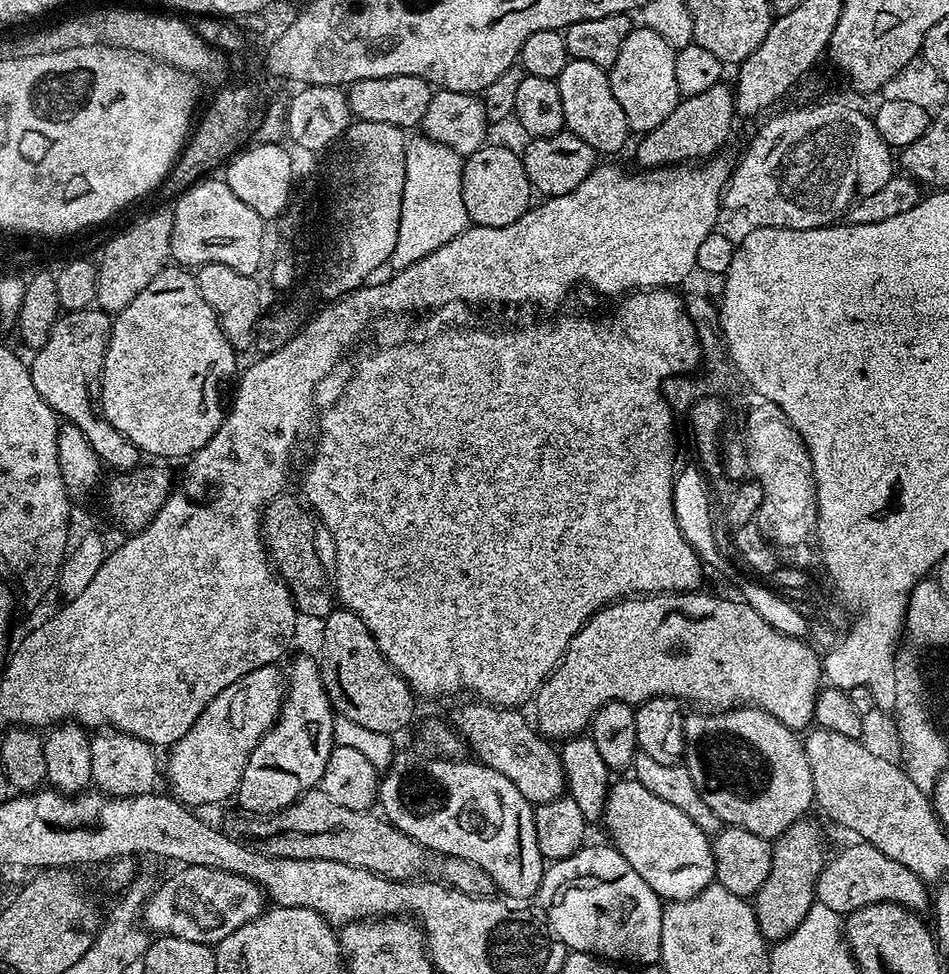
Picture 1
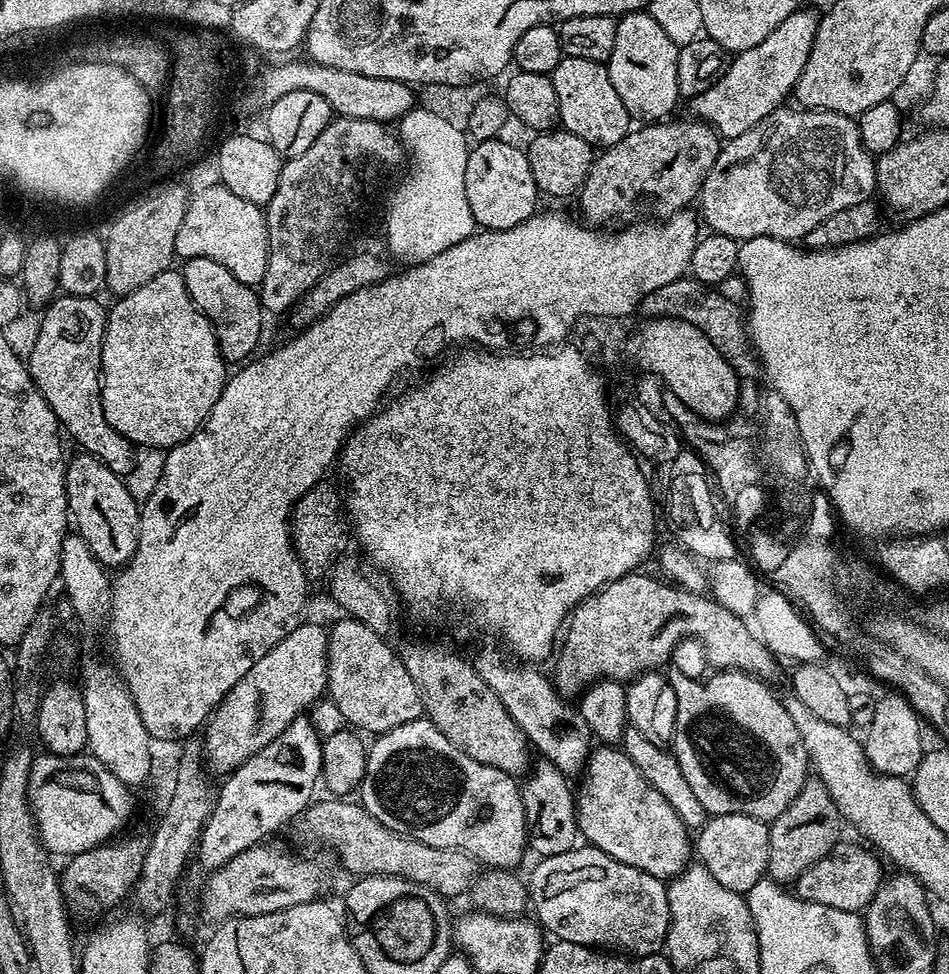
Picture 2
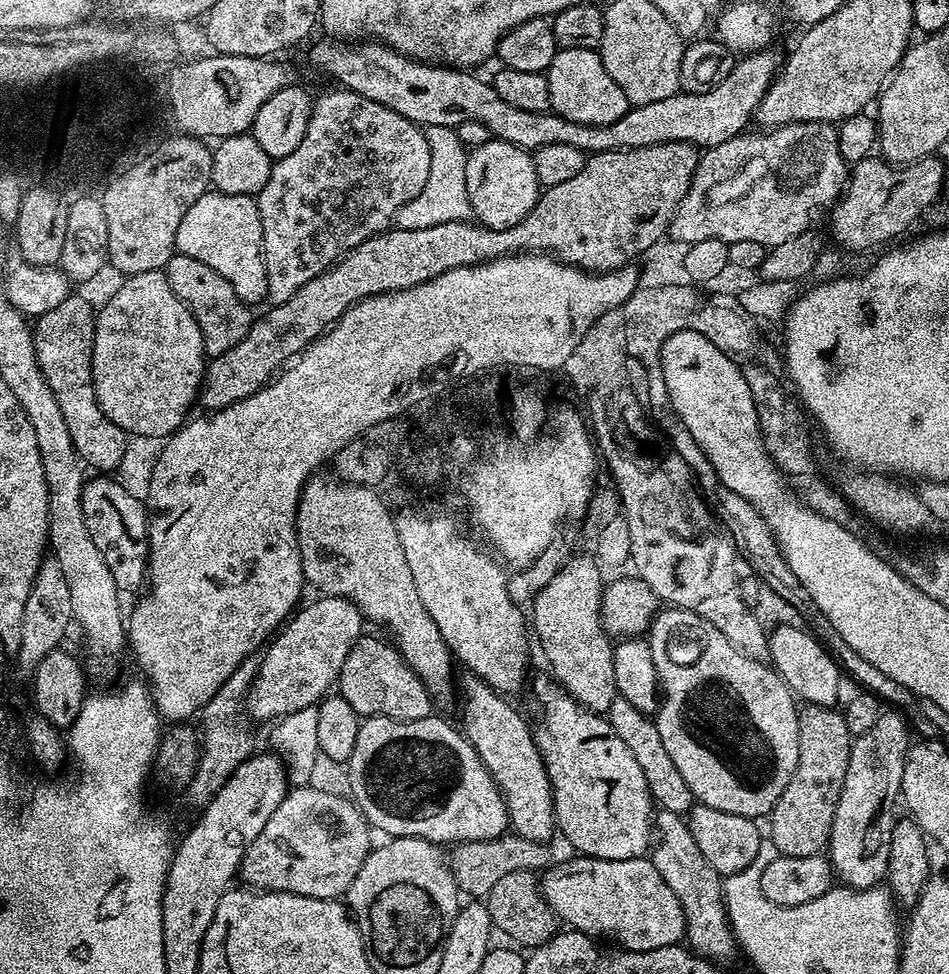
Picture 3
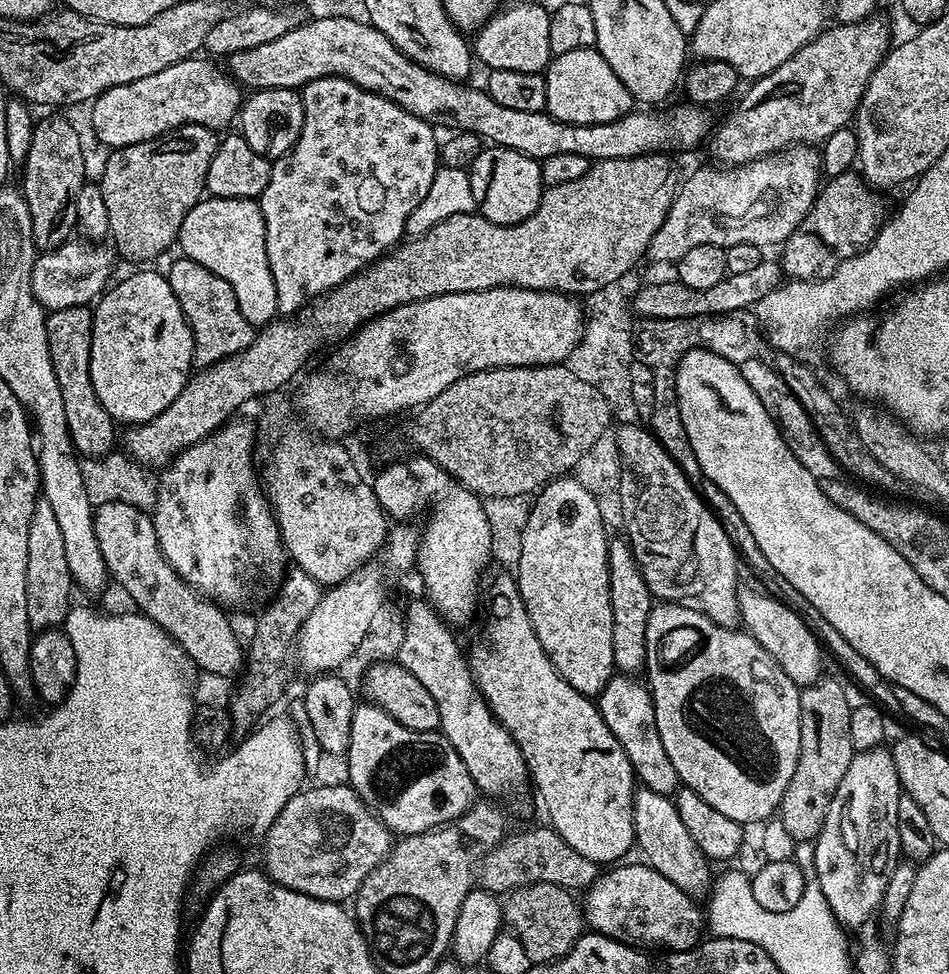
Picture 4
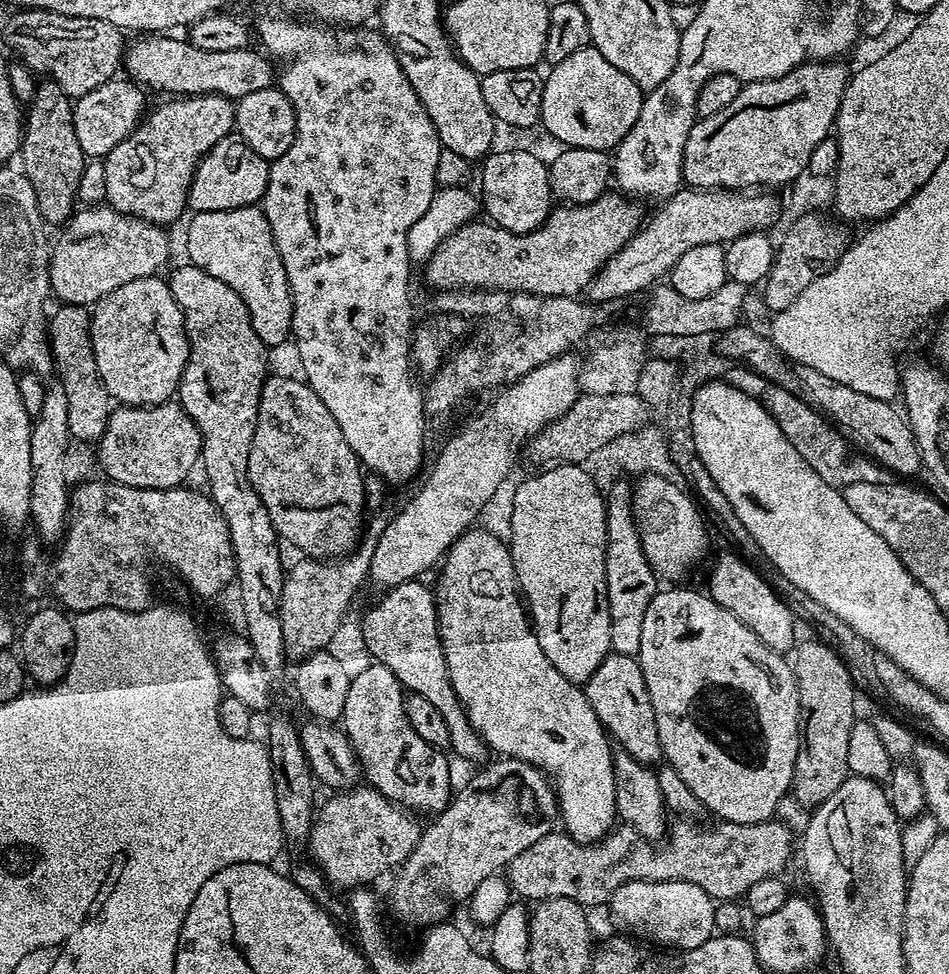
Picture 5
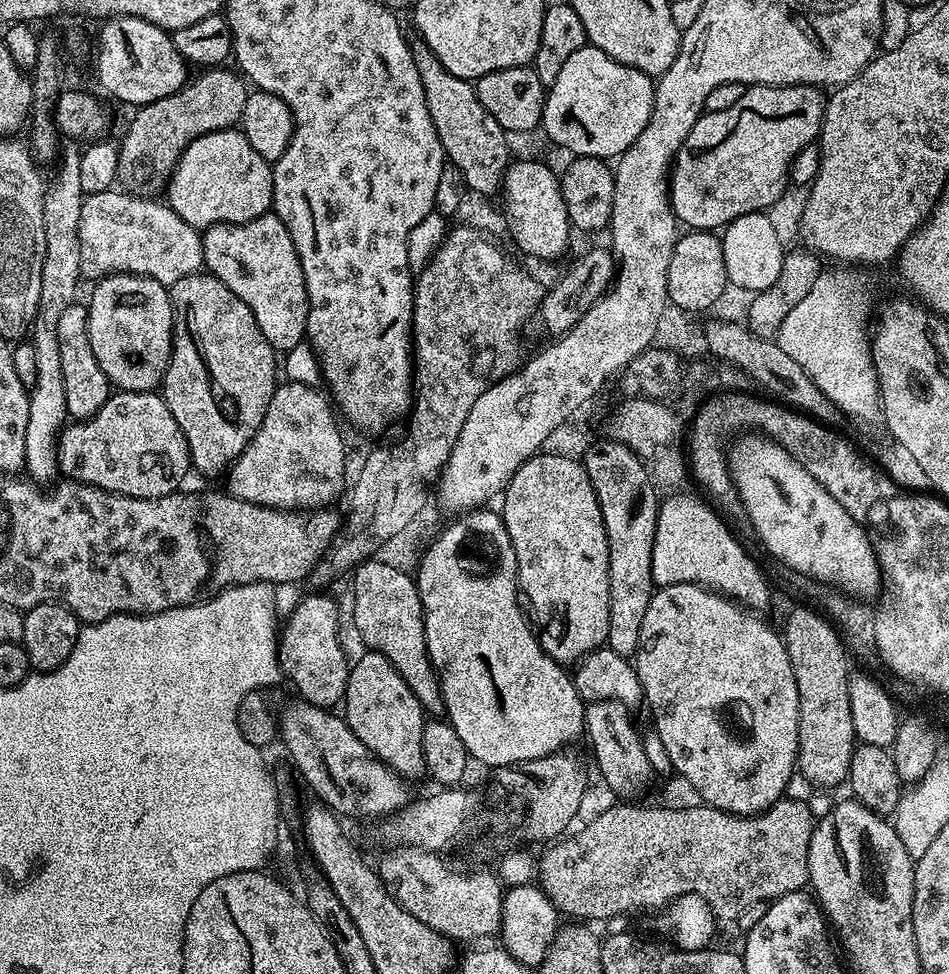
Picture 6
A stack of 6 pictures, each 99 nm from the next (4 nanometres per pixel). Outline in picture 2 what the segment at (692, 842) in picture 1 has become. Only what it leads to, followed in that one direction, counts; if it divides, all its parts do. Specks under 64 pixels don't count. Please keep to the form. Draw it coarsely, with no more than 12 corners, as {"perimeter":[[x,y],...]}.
{"perimeter":[[616,746],[588,757],[576,826],[665,882],[690,829]]}

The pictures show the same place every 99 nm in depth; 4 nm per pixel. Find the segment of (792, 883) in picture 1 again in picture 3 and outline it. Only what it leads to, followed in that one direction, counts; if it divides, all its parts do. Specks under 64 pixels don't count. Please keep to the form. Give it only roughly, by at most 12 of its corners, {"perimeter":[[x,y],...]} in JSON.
{"perimeter":[[799,714],[798,766],[770,813],[775,851],[827,849],[854,739]]}

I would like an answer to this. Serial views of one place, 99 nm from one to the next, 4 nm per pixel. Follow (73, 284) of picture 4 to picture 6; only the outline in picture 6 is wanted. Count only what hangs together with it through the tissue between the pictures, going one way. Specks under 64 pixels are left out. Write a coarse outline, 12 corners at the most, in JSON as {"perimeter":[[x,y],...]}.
{"perimeter":[[84,197],[80,270],[171,286],[204,268],[202,236],[167,203]]}

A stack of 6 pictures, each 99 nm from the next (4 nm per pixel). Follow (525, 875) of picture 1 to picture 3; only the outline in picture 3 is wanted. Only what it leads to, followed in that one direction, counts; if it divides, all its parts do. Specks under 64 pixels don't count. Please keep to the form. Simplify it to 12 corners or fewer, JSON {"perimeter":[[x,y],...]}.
{"perimeter":[[370,716],[346,765],[385,837],[498,840],[504,795],[459,727]]}

